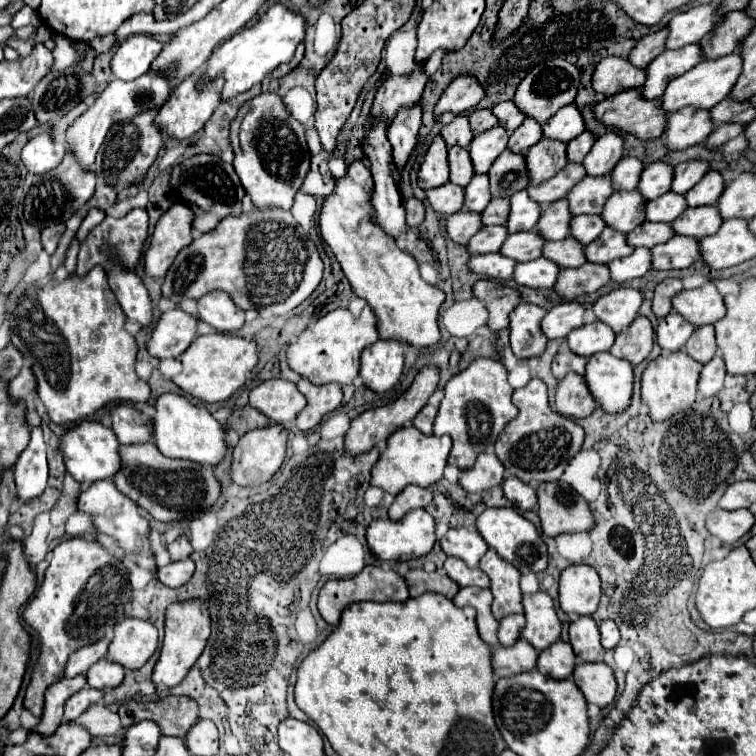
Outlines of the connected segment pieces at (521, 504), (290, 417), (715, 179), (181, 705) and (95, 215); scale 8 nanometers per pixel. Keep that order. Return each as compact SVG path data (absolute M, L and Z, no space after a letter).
M509 476L503 480L503 492L505 498L513 502L515 508L519 510L533 510L537 506L537 496L535 490L527 484L523 484L521 480L515 480L515 476Z
M271 378L249 392L249 406L259 410L273 422L285 424L285 428L289 428L295 422L297 414L305 408L305 396L293 382Z
M709 170L701 182L697 182L685 196L689 206L705 206L705 204L717 204L721 192L725 188L723 174L717 170Z
M167 696L159 702L127 702L119 708L121 724L127 728L141 720L153 720L163 734L183 738L197 720L197 702L191 698Z
M92 208L81 223L79 232L77 232L77 234L79 234L79 238L85 238L85 236L87 236L87 232L89 232L91 228L99 225L104 220L105 216L106 214L103 211L97 208Z

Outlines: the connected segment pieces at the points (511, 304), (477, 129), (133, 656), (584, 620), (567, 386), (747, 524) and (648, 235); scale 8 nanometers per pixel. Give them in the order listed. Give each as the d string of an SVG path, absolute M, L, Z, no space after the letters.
M477 280L473 284L473 294L485 302L489 310L487 326L493 332L499 332L509 326L509 312L521 302L521 294L517 288L503 286L495 280Z
M475 110L471 116L469 116L469 122L471 122L471 128L475 134L481 134L493 126L497 126L497 120L493 116L491 110Z
M127 616L115 624L115 638L109 646L107 660L121 664L127 670L141 668L157 650L157 628L147 620Z
M579 616L569 626L569 642L575 654L585 662L595 662L597 652L601 650L599 628L591 616Z
M569 372L559 382L557 394L555 394L555 406L557 406L557 412L567 418L587 418L597 408L585 378L575 372Z
M713 510L707 516L707 530L711 536L719 538L723 544L735 544L743 534L747 534L753 526L755 518L749 510L735 510L735 512L727 512L727 510Z
M645 220L639 228L635 228L635 232L627 234L627 242L635 248L645 246L645 248L653 248L661 242L667 242L675 236L675 232L671 232L671 224L651 224L649 220Z

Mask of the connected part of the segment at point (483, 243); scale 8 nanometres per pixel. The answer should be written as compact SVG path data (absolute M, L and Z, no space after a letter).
M485 226L479 230L467 244L471 254L487 254L487 252L499 252L503 242L507 240L509 232L503 226Z

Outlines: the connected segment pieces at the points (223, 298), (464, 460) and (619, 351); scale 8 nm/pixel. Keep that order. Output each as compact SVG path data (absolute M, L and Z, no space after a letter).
M209 292L207 296L197 300L199 320L213 326L217 332L233 334L245 322L245 312L227 296L225 292Z
M475 358L463 372L455 374L445 384L445 396L435 416L435 436L449 434L453 448L449 452L449 464L465 470L471 468L479 452L491 452L499 432L509 420L517 416L517 408L511 402L513 388L507 382L507 368L495 358Z
M637 316L621 334L609 352L617 358L625 358L631 364L643 362L653 348L653 326L645 316Z

